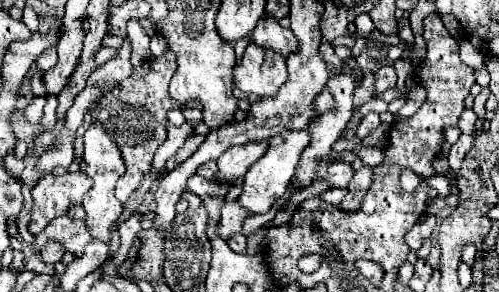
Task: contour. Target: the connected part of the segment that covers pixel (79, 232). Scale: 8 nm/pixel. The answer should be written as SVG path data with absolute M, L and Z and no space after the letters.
M56 217L42 233L34 237L34 243L30 243L30 247L32 251L40 251L48 241L58 241L76 257L80 257L80 251L84 251L84 247L92 241L92 237L88 235L84 221L74 221L70 217Z

